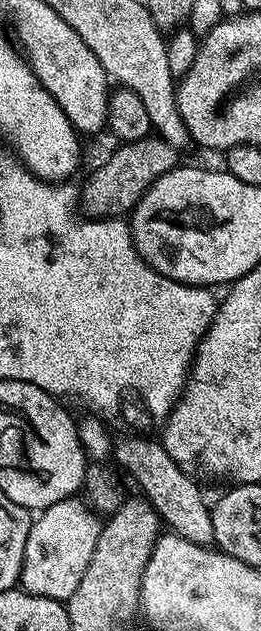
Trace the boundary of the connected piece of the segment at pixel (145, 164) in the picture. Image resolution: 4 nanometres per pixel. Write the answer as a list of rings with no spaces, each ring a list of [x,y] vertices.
[[[150,137],[121,143],[109,155],[106,163],[101,163],[89,175],[85,187],[80,188],[79,203],[84,214],[90,219],[111,219],[125,217],[136,207],[149,186],[168,171],[178,170],[178,148],[172,147],[159,137]]]

